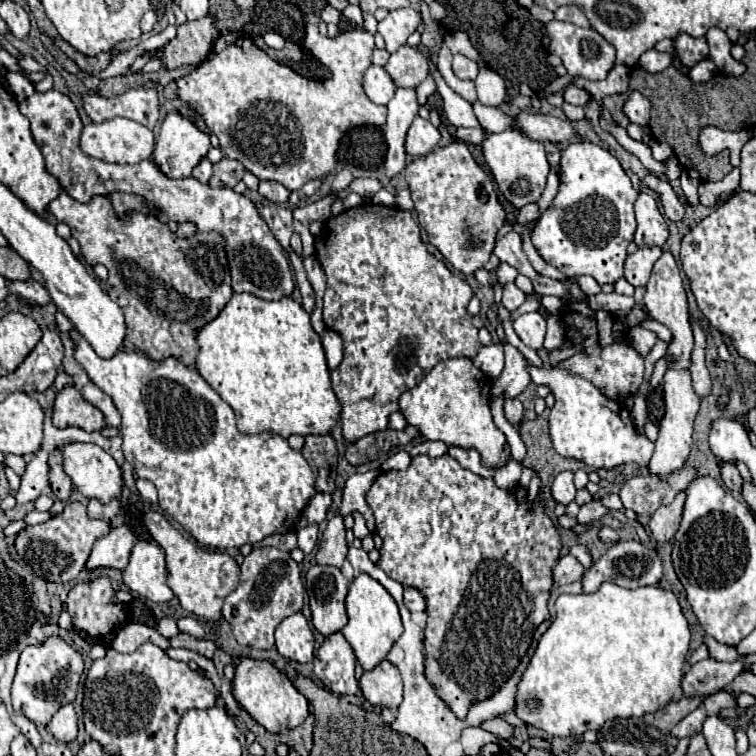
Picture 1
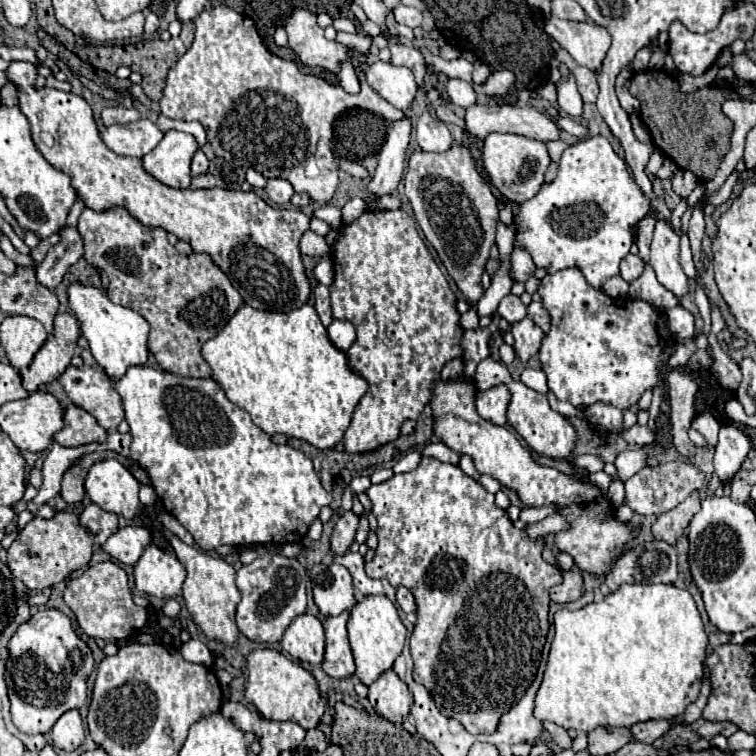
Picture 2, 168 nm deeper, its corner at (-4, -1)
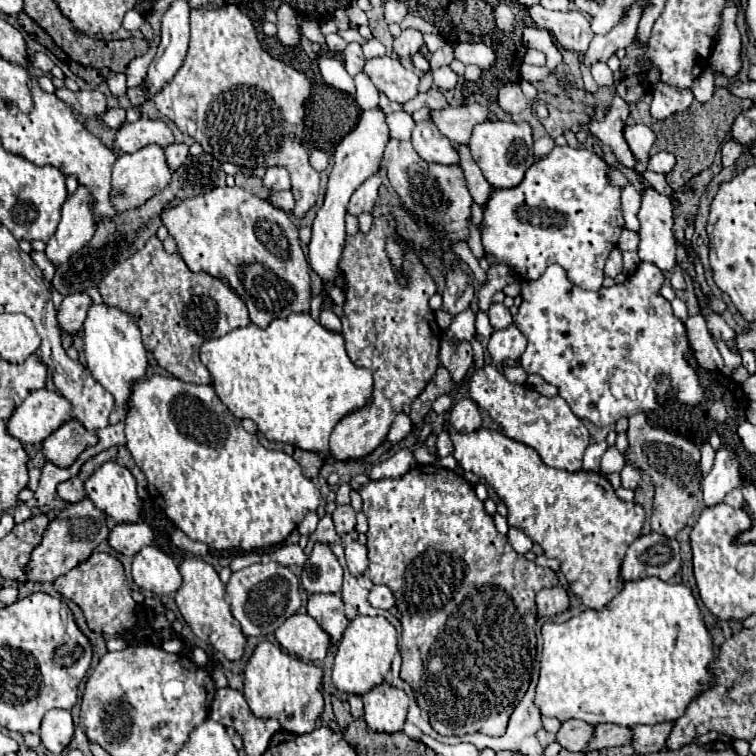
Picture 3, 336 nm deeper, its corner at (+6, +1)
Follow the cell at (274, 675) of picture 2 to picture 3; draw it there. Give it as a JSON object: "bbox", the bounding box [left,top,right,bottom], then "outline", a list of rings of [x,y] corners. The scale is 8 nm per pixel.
{"bbox":[244,641,324,733],"outline":[[[264,641],[254,649],[244,669],[244,697],[256,717],[278,719],[290,733],[310,733],[314,731],[316,719],[324,709],[324,699],[320,693],[322,675],[322,669],[314,663],[292,657],[280,645]]]}

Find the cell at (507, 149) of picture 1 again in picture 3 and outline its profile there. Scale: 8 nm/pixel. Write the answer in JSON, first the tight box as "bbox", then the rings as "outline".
{"bbox":[468,119,534,189],"outline":[[[496,119],[484,121],[474,127],[472,137],[468,141],[474,161],[482,169],[482,175],[494,189],[516,187],[522,179],[526,169],[534,163],[534,149],[532,149],[532,127],[524,121],[516,123],[512,119]]]}

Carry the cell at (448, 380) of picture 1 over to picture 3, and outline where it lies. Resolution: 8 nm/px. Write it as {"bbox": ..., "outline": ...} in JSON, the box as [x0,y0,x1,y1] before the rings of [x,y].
{"bbox":[450,429,644,609],"outline":[[[478,429],[470,435],[450,431],[450,437],[460,467],[482,477],[508,507],[508,525],[524,531],[544,549],[546,557],[560,561],[560,571],[582,605],[604,609],[626,583],[620,577],[620,565],[626,549],[642,535],[644,507],[622,501],[602,473],[568,473],[548,467],[532,447],[512,441],[500,431]]]}

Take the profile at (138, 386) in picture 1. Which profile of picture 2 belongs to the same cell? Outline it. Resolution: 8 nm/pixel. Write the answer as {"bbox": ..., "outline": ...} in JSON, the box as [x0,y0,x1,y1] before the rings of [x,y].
{"bbox":[112,365,332,551],"outline":[[[132,365],[122,377],[112,377],[112,383],[122,397],[122,407],[130,425],[130,459],[148,471],[164,509],[184,525],[200,549],[214,551],[220,545],[250,547],[254,543],[266,545],[272,541],[278,545],[298,543],[306,537],[306,531],[320,509],[332,503],[312,461],[290,445],[274,445],[270,435],[250,421],[246,411],[228,401],[214,379],[186,379],[170,371],[158,371],[150,365]]]}

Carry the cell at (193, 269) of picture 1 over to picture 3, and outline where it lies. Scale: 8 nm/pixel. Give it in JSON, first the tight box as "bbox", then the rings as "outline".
{"bbox":[98,237,250,385],"outline":[[[158,237],[148,239],[144,249],[140,249],[136,255],[128,257],[120,265],[116,265],[106,275],[106,283],[98,285],[98,291],[106,305],[112,305],[124,313],[132,313],[136,319],[140,319],[140,333],[142,333],[142,341],[144,341],[146,349],[154,353],[154,357],[162,369],[166,369],[168,373],[172,373],[174,377],[178,377],[180,381],[186,381],[186,383],[212,385],[212,375],[208,373],[208,369],[202,365],[202,361],[198,357],[200,345],[204,345],[204,341],[222,337],[224,333],[250,323],[244,301],[232,289],[228,289],[220,279],[216,279],[204,271],[200,271],[200,273],[190,271],[178,253],[170,255],[164,251],[162,241]]]}

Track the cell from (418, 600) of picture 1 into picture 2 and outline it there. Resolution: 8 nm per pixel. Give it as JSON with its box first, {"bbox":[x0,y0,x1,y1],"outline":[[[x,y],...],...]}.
{"bbox":[396,587,416,613],"outline":[[[398,587],[396,589],[396,601],[402,607],[404,613],[416,613],[416,603],[414,603],[414,595],[406,589],[406,587]]]}

